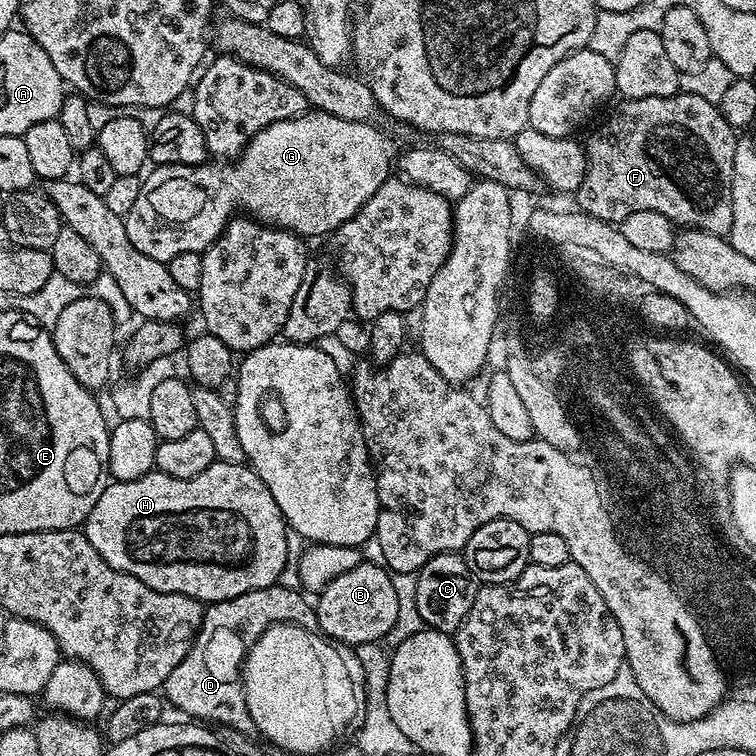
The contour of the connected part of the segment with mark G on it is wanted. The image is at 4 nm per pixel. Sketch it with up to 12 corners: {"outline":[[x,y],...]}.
{"outline":[[319,110],[266,126],[231,162],[158,164],[124,217],[167,262],[235,208],[301,238],[393,175],[375,123]]}

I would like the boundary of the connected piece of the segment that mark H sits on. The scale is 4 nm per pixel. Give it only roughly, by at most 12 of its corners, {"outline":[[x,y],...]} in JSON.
{"outline":[[247,463],[117,480],[84,537],[201,602],[275,585],[274,494]]}

